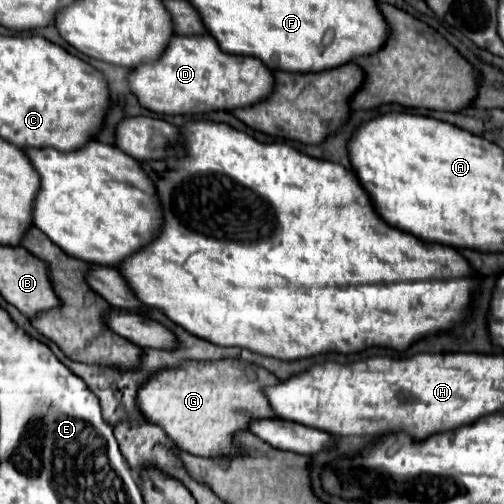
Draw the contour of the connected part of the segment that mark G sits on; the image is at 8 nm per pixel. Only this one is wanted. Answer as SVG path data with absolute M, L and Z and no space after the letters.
M246 361L186 363L180 369L164 371L146 381L138 393L138 409L150 423L160 425L182 451L218 457L220 453L232 453L232 433L248 431L248 425L256 419L278 417L264 393L266 387L278 383L278 377Z

